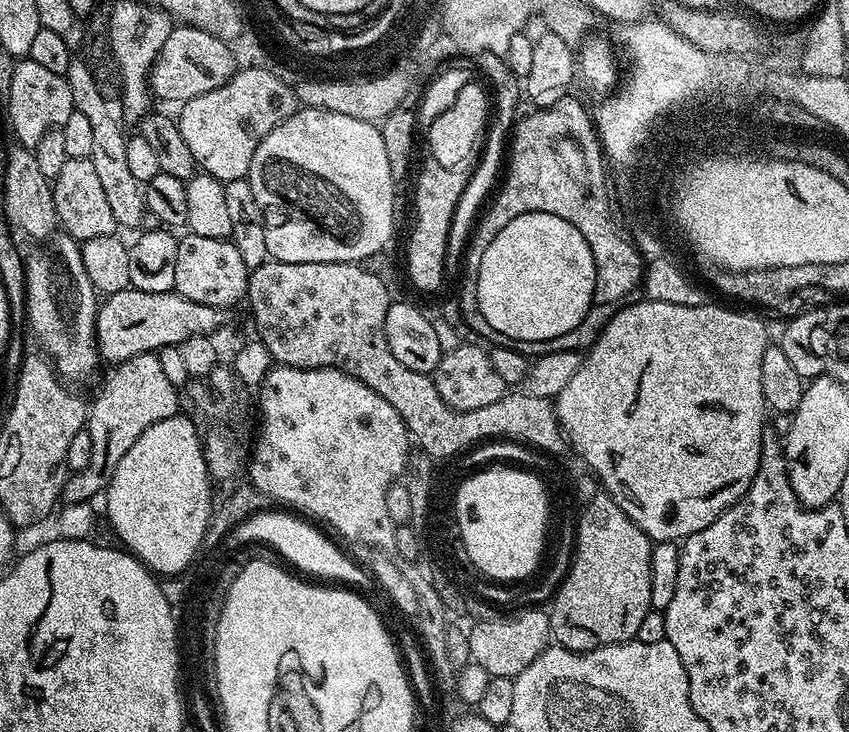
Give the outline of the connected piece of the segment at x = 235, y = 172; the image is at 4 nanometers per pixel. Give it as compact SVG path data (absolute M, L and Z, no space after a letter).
M244 66L226 86L183 101L178 115L180 133L197 165L221 182L245 179L262 138L298 111L295 96L288 97L288 92L282 91L282 86L272 84L271 76Z

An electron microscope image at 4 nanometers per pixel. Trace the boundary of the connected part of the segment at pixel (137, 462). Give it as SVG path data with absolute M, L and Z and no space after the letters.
M183 414L154 422L141 434L138 442L134 442L134 446L130 446L126 454L122 454L122 462L118 462L107 487L109 510L106 519L112 523L117 538L121 540L119 543L153 573L163 574L165 577L183 573L183 568L191 562L199 544L205 543L207 522L214 505L210 478L204 474L200 451L196 448L193 436L196 429L197 425Z

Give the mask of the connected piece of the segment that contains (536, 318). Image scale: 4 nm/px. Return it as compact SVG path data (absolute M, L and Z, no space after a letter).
M527 212L514 218L510 226L498 230L498 238L486 246L482 266L478 266L478 306L482 318L498 330L501 338L509 336L512 342L549 340L558 338L558 334L566 334L566 330L574 330L574 326L582 322L593 306L595 285L596 267L590 246L586 246L586 238L582 238L570 222L554 218L554 214Z

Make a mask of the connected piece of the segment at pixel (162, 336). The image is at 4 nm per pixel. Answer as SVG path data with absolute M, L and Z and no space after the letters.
M129 286L118 294L107 297L96 313L96 347L105 361L118 365L143 352L156 352L165 345L179 346L186 338L210 336L226 324L225 313L214 306L202 306L202 302L190 302L190 298L175 292L150 294Z

